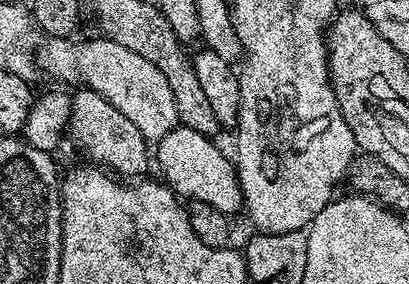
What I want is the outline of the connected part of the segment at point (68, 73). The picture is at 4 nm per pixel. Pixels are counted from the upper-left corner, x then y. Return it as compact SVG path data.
M70 38L58 40L46 39L45 45L39 48L39 68L57 80L66 80L72 86L84 86L95 90L119 114L131 118L135 126L139 126L139 134L143 134L146 141L161 140L169 131L178 127L177 107L175 97L171 94L171 86L167 86L167 78L143 54L135 54L135 50L127 50L127 46L119 46L119 42L98 38L85 40Z

